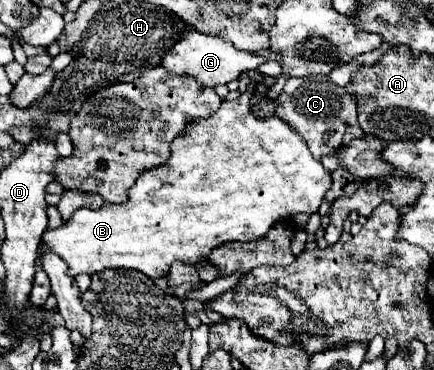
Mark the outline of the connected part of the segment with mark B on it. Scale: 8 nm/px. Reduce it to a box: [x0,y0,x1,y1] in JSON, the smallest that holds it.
[41,81,331,277]

